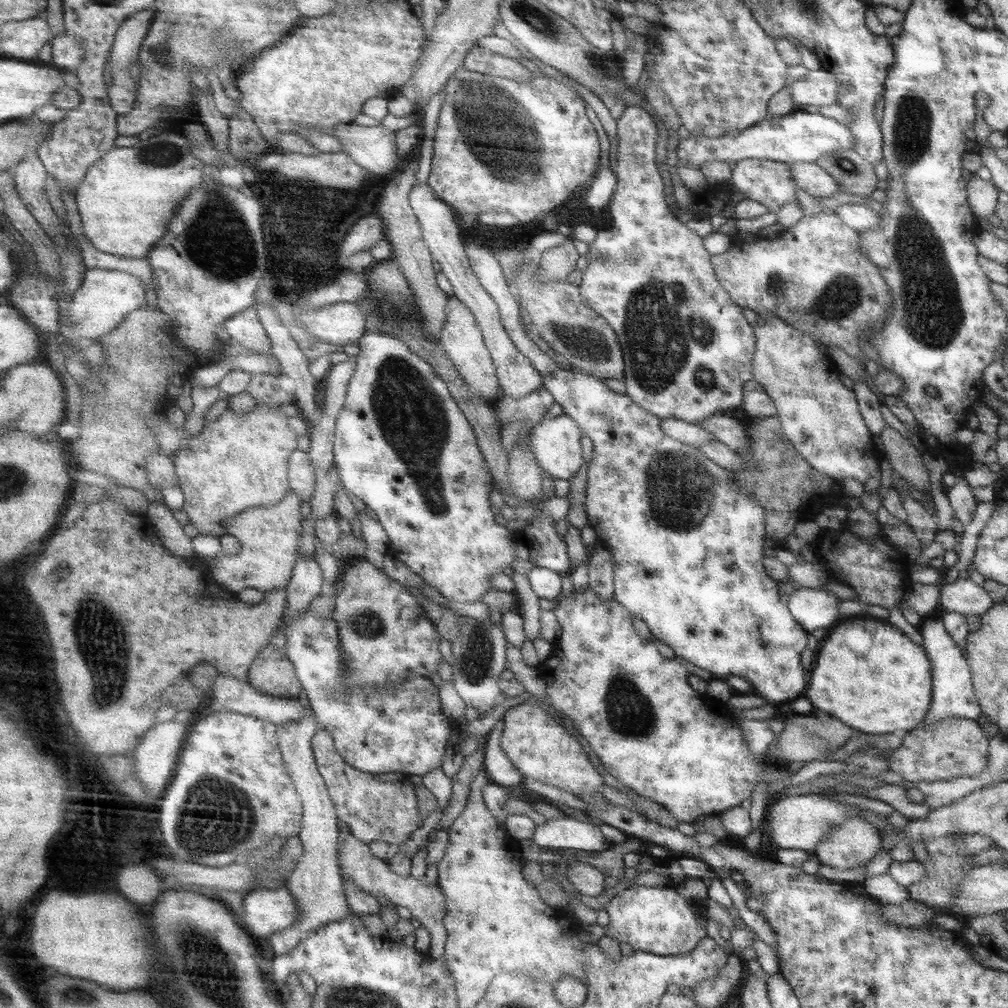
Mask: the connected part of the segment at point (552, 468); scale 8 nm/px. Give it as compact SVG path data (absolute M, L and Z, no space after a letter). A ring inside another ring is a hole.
M565 413L544 421L531 432L536 459L553 478L570 481L582 467L581 434L582 428L576 420Z

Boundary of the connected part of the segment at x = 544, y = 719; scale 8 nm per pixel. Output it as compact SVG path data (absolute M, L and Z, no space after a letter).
M521 703L510 708L504 720L503 749L527 778L537 778L559 786L577 797L584 792L601 795L600 790L606 786L604 777L596 770L576 736L570 732L571 726L562 724L542 706L530 703Z

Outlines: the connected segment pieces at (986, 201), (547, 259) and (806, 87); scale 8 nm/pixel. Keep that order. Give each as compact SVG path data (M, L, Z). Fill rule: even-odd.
M975 172L968 173L968 176L966 194L969 205L978 219L984 218L990 223L998 204L998 189L991 181L982 180Z
M573 239L566 243L547 250L544 255L544 274L539 276L540 282L549 282L550 278L565 279L577 269L576 260L580 256L576 251L576 242Z
M820 68L809 73L802 80L791 82L786 86L798 104L798 109L808 105L832 106L837 103L840 83L836 75Z

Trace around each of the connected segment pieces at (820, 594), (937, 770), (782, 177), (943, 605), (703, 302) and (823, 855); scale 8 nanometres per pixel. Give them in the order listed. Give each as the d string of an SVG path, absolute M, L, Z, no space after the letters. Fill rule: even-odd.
M800 588L787 603L792 616L808 631L833 628L839 617L841 599L826 589Z
M945 718L928 722L908 731L903 744L890 758L889 768L901 774L908 782L973 777L986 768L989 759L989 738L976 720Z
M742 159L733 169L731 183L748 199L764 204L768 212L777 213L785 204L797 200L798 183L793 179L789 163L764 159Z
M961 577L943 586L937 609L924 617L924 620L945 612L958 612L964 616L968 614L982 616L994 604L995 602L984 587L974 583L970 578Z
M640 105L627 106L624 114L617 119L617 134L619 148L616 159L616 174L618 177L616 193L612 197L607 210L613 217L613 225L611 229L601 230L598 234L596 242L589 246L589 266L583 271L582 281L579 285L583 301L587 303L592 310L599 315L603 315L611 326L615 329L615 333L619 337L619 342L623 347L623 357L626 362L626 376L623 378L626 382L626 395L635 400L639 404L640 409L656 415L658 419L677 419L689 424L702 423L708 417L723 413L726 410L738 408L742 405L743 400L743 384L753 379L753 358L756 350L756 335L754 327L748 324L743 313L743 308L738 306L727 290L720 284L715 273L714 265L711 261L711 254L706 250L703 238L695 231L686 227L677 219L670 207L664 200L664 182L658 171L656 158L656 139L658 137L656 130L656 122L652 115Z
M851 818L835 826L816 847L821 864L832 868L865 866L882 849L883 834L868 821Z

